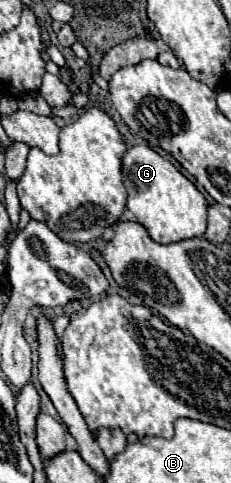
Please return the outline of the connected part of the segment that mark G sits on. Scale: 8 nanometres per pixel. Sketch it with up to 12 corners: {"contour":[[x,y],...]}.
{"contour":[[147,144],[123,156],[127,208],[159,244],[205,234],[207,200]]}

